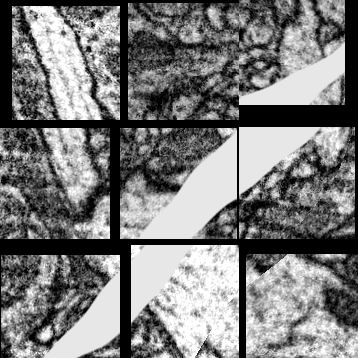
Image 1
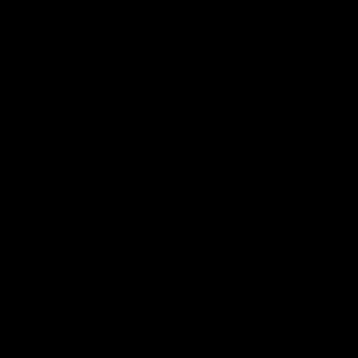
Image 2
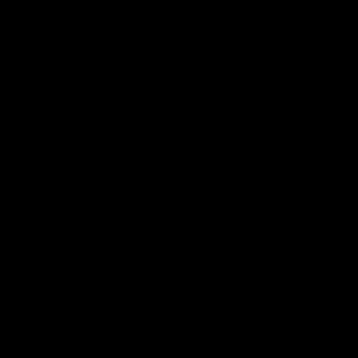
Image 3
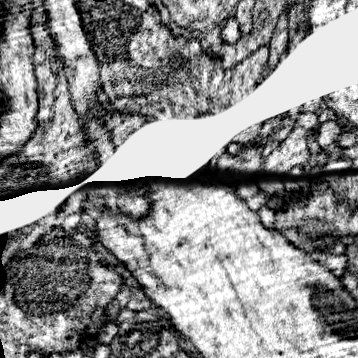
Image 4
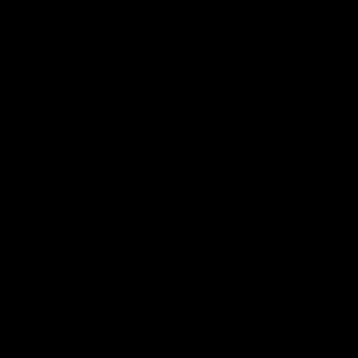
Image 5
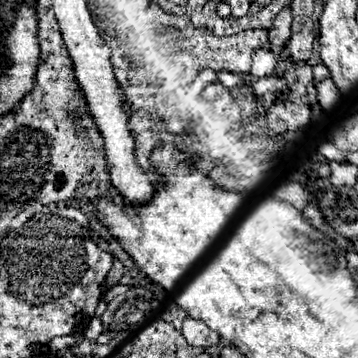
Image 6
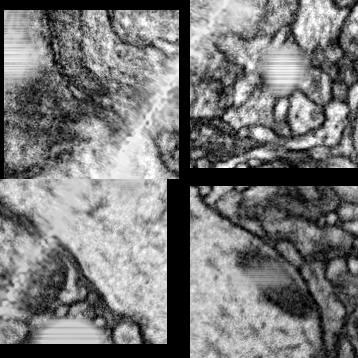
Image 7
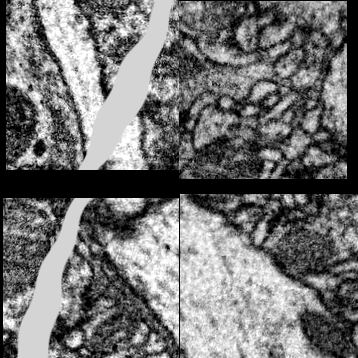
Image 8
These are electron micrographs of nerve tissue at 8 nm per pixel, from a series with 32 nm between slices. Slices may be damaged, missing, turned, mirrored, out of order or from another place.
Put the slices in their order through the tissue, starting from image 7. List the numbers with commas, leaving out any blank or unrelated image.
7, 4, 6, 8, 1

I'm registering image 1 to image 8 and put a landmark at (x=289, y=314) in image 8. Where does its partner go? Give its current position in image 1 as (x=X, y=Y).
(x=307, y=289)

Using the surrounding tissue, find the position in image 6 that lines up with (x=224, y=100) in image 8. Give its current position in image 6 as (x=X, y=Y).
(x=227, y=76)

